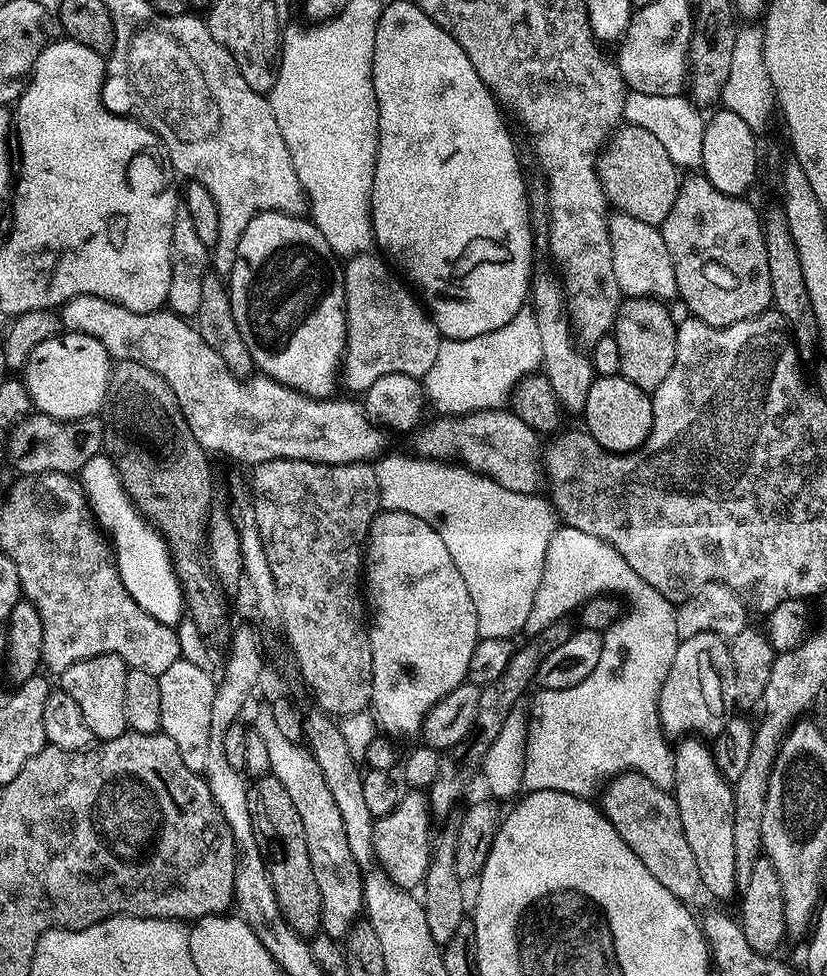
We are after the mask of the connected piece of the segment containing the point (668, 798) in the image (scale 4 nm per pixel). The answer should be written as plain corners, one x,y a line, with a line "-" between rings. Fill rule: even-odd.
625,773
618,776
603,793
602,811
608,821
622,834
626,846
638,854
642,866
670,890
679,900
692,902
696,891
701,891
698,862
690,854
690,842
682,830
682,818
678,814
676,797
671,791
654,786
644,776
-
605,795
605,796
604,796

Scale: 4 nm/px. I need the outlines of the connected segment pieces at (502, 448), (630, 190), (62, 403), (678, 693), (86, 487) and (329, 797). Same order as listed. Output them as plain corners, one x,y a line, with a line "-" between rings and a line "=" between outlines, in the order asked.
497,410
497,411
482,411
478,413
472,413
465,418
452,418
452,419
437,419
438,422
433,426
432,430
428,434
428,448
433,457
436,458
457,458
463,465
471,468
474,472
482,472
484,475
489,476
494,482
498,482
506,490
511,492
517,492
518,494
526,494
527,496
537,495
541,491
540,487
546,484
546,467
544,463
544,453
542,451
541,433
533,430
530,426
526,426
526,422
522,422
522,418
518,418
511,410
=
625,123
611,139
598,161
600,181
609,205
617,213
638,218
638,222
661,225
670,214
680,192
681,173
665,147
649,130
=
64,332
35,346
22,369
22,379
37,413
66,421
94,416
103,409
113,367
112,357
98,338
=
703,632
681,640
670,674
660,691
660,724
669,737
680,738
694,733
715,738
724,731
724,680
720,676
729,675
731,666
732,649
725,637
=
104,454
90,458
90,462
86,462
86,466
78,473
78,483
95,523
105,533
108,531
112,535
110,548
114,553
114,563
130,598
134,598
134,602
158,622
169,626
179,625
180,615
183,617
186,612
184,591
176,577
168,544
132,503
112,461
=
271,710
257,714
254,730
266,745
266,754
270,758
268,772
278,778
282,786
286,786
286,791
302,818
306,850
310,850
310,866
314,866
314,879
322,893
320,927
323,935
337,942
343,941
357,927
356,919
359,916
361,919
364,912
364,872
350,850
342,813
334,803
334,794
330,794
330,786
326,786
326,778
322,778
322,769
311,751
303,743
290,742
290,738
285,738
278,731

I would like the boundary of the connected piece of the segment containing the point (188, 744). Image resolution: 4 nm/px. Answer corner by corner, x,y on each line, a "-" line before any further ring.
181,658
169,666
160,675
158,691
162,693
162,722
160,731
178,746
178,754
182,754
182,762
190,766
190,770
203,773
208,767
210,758
210,718
213,713
214,696
217,681
200,664

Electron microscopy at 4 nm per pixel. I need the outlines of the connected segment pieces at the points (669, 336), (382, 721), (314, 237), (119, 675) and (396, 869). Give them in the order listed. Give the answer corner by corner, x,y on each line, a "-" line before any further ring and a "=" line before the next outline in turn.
628,298
616,316
614,335
622,357
620,375
649,394
662,386
676,361
677,321
664,308
667,307
663,303
651,298
=
381,510
376,513
374,522
368,531
366,544
366,588
367,591
368,588
372,591
372,600
370,596
371,607
372,604
376,607
376,613
373,616
371,613
370,627
368,630
370,654
372,655
371,711
375,715
377,725
389,737
412,736
415,732
417,735
423,729
424,719
429,710
440,700
446,698
459,684
463,684
468,680
470,658
474,654
476,645
480,640
480,635
478,634
478,618
474,610
474,602
470,598
470,593
462,576
458,574
458,566
454,566
454,560
450,558
450,550
446,550
446,542
442,542
442,538
438,538
438,530
434,526
422,522
422,518
414,518
414,514
402,514
401,512
390,512
387,510
=
259,212
250,226
242,230
238,250
232,259
232,272
226,278
228,298
232,302
238,334
250,350
253,365
263,375
277,380
295,392
307,396
328,398
337,381
347,340
347,314
344,309
344,290
341,261
330,250
326,238
311,219
285,212
=
102,654
94,658
86,658
82,662
74,662
65,672
59,673
59,687
74,702
78,702
78,710
82,710
82,718
86,718
86,726
90,726
93,737
103,742
110,738
118,738
129,731
126,722
126,674
128,665
114,654
=
408,790
401,795
400,801
384,816
374,823
374,860
384,869
388,877
399,888
416,890
423,885
428,867
432,865
434,850
432,836
428,833
428,816
430,817
430,800
423,791

